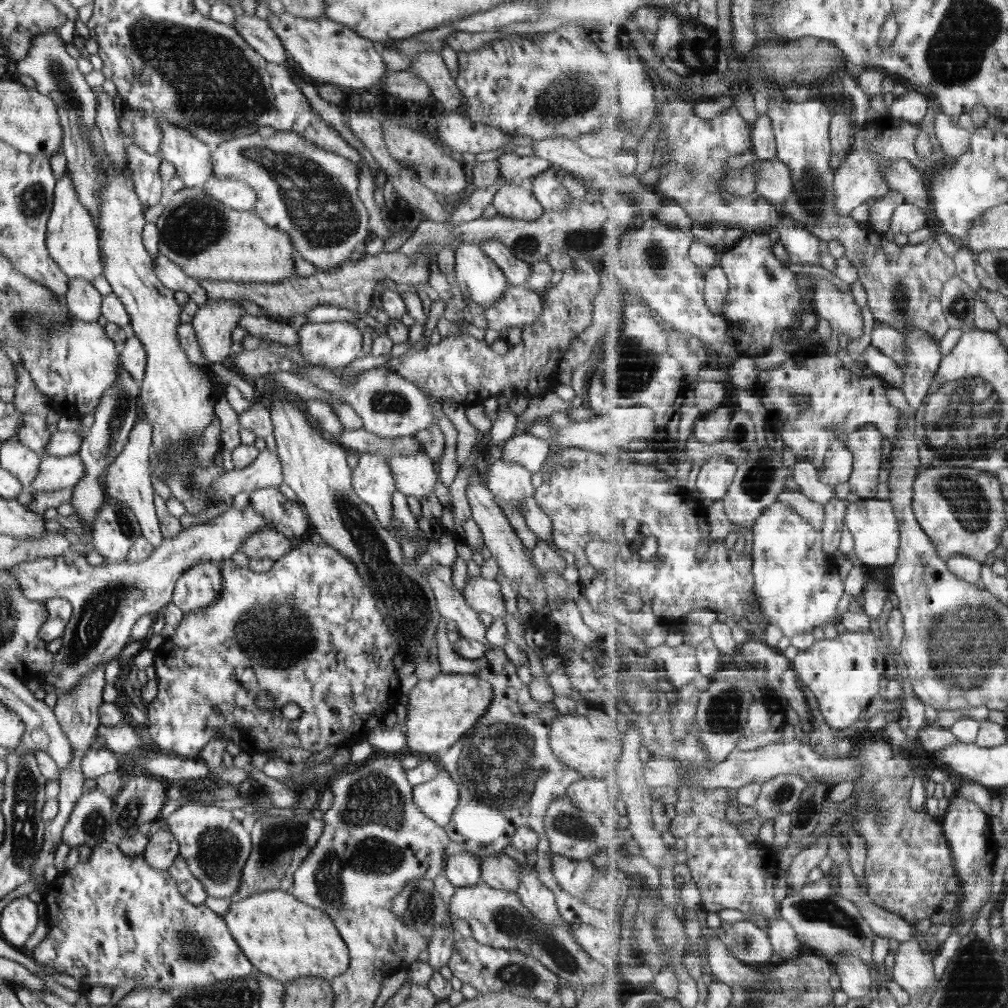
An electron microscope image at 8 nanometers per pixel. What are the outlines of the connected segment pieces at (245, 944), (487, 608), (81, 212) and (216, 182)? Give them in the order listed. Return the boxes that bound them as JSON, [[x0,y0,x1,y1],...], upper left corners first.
[[223,890,349,983],[462,577,506,619],[45,172,103,282],[202,175,258,211]]

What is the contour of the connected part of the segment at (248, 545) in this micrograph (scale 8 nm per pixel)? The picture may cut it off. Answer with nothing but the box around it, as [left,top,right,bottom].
[239,528,297,561]

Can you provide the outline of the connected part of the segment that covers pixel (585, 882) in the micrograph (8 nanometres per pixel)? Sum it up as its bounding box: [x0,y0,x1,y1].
[549,853,596,898]

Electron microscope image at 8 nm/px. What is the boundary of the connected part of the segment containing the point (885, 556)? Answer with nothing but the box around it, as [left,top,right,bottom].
[845,498,903,568]

